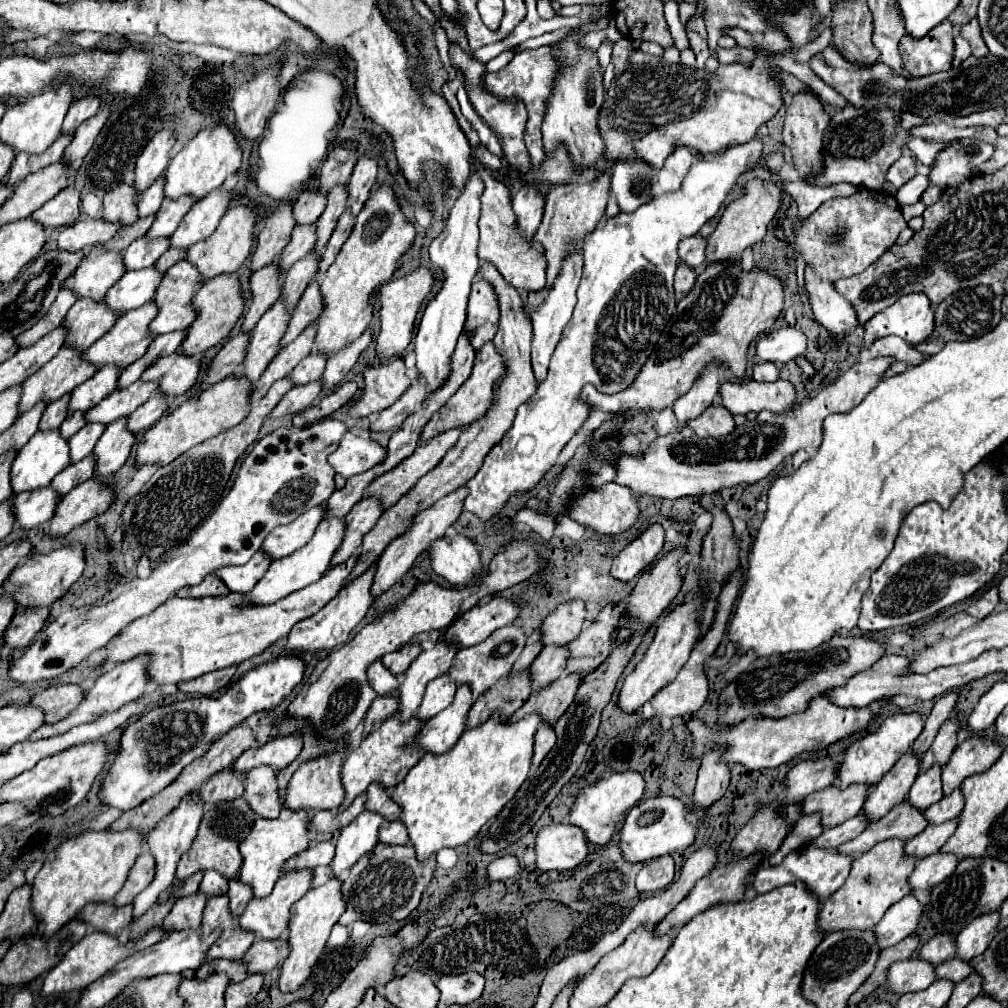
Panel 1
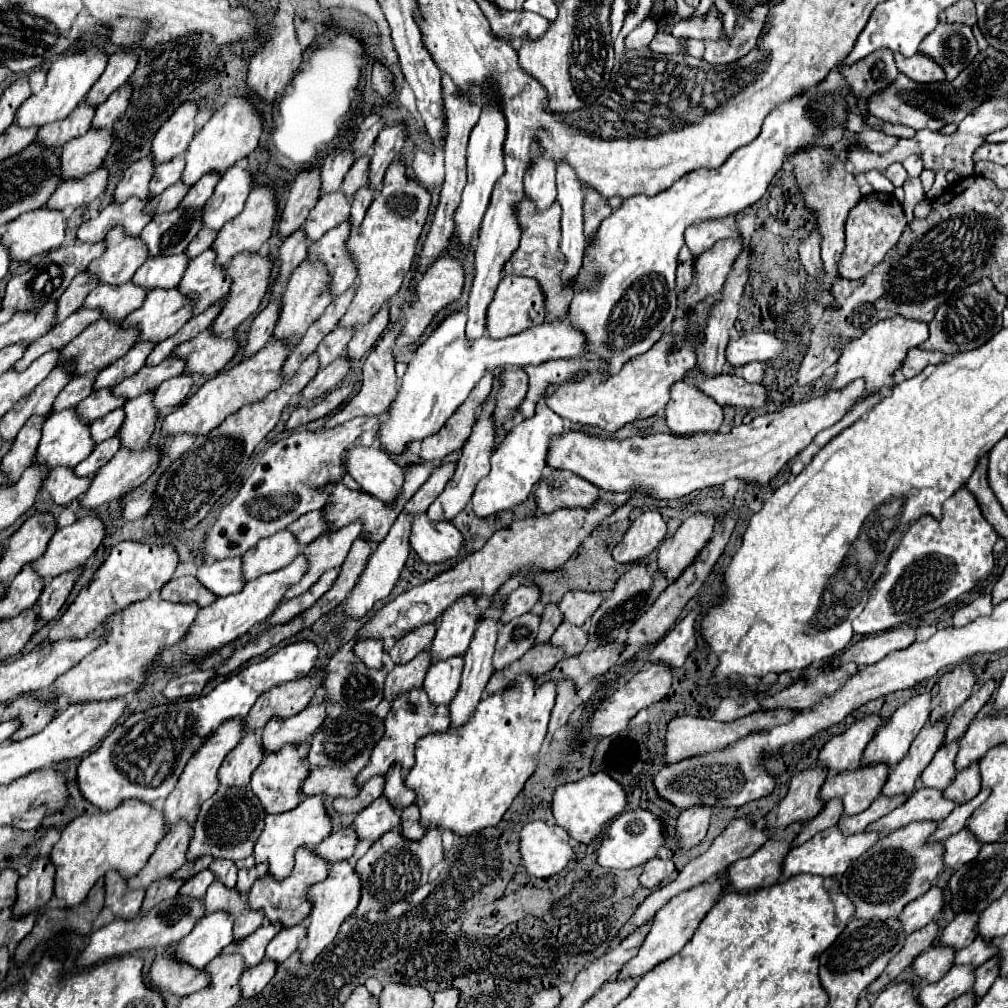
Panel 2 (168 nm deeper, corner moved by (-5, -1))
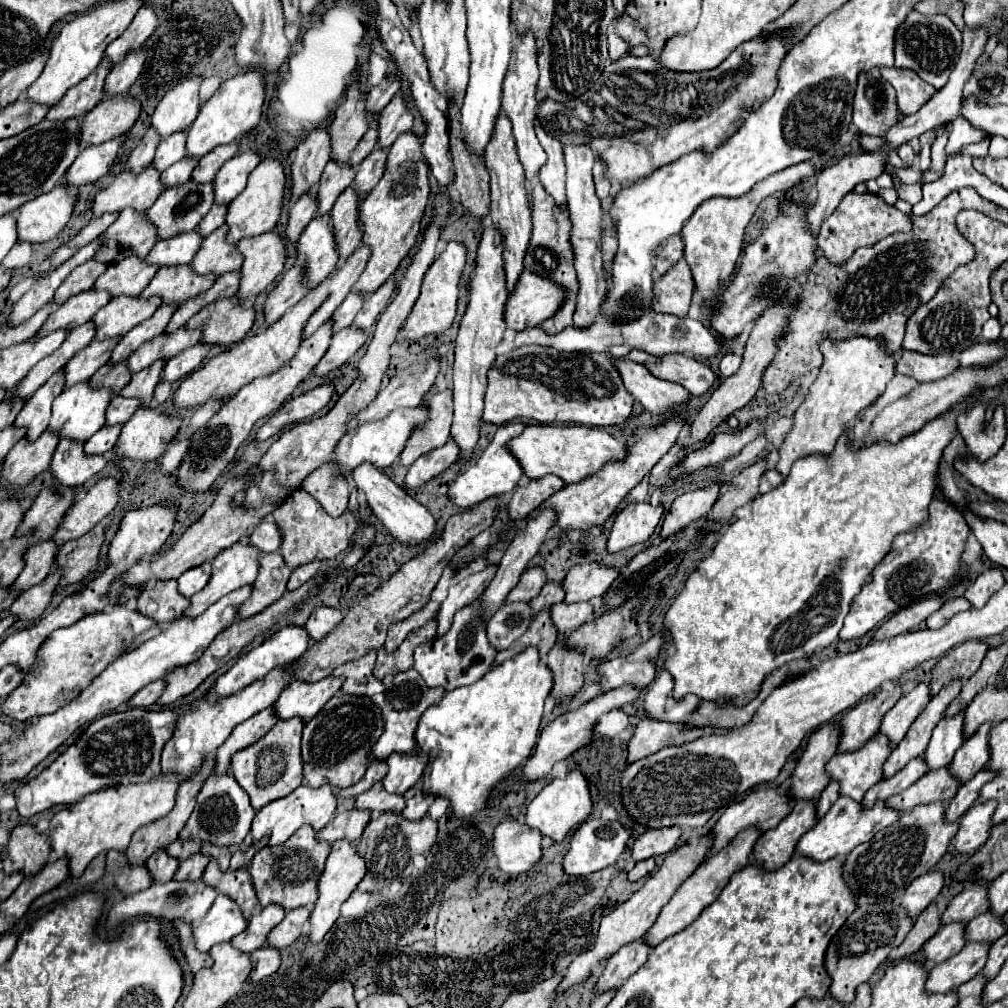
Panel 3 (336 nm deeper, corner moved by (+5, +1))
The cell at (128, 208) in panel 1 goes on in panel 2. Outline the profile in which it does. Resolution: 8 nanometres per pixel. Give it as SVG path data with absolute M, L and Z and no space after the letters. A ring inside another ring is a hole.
M141 159L139 163L133 163L125 173L123 179L119 181L113 201L115 203L123 203L129 197L137 197L141 201L147 201L149 195L149 179L153 177L153 163L151 159Z

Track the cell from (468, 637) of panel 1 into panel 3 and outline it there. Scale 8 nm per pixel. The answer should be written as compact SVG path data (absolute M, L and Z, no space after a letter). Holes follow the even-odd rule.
M529 567L529 569L525 569L525 573L519 579L519 583L507 595L507 603L531 601L533 597L539 595L539 591L545 585L545 581L547 581L545 579L545 571L541 567Z

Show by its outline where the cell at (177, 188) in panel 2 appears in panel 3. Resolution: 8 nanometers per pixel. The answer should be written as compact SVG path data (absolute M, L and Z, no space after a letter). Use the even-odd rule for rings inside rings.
M183 157L181 161L173 163L169 169L165 169L161 173L165 187L175 187L175 183L183 183L191 179L191 171L195 169L195 165L199 163L197 157Z

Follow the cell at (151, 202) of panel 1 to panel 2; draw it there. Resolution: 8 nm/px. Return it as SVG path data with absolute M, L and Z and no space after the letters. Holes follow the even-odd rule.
M179 155L177 159L171 159L169 163L161 165L155 169L155 175L149 183L149 193L153 197L161 195L167 187L171 187L173 183L177 183L181 179L181 173L183 173L183 167L185 167L185 157Z

